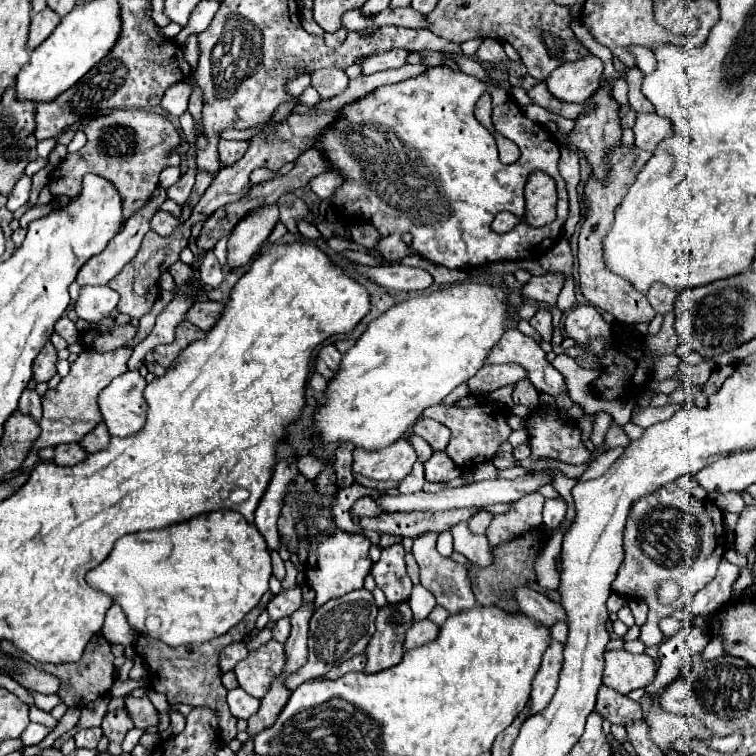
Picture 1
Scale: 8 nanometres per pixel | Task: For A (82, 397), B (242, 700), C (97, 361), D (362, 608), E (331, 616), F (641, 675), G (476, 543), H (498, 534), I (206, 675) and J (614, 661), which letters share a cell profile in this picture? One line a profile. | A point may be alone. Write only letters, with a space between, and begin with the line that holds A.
A C
B
D E
F J
G
H
I

